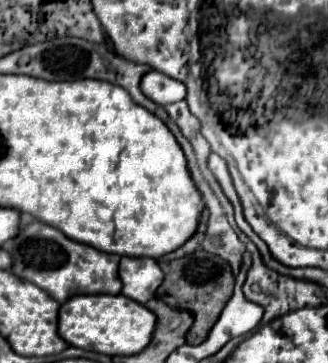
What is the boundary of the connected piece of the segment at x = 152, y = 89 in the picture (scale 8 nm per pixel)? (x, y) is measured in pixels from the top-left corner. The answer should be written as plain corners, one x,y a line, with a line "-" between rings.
150,71
150,73
146,73
146,77
142,77
142,91
156,105
176,103
186,97
186,87
182,83
172,81
170,77
162,75
160,71

